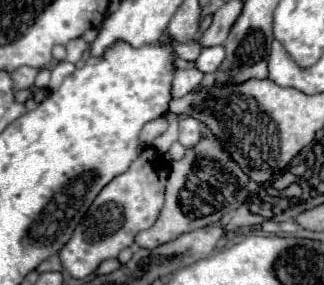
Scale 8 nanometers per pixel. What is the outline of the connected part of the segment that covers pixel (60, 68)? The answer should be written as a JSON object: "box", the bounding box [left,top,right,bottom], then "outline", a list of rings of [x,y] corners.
{"box":[48,62,74,92],"outline":[[[58,62],[54,68],[52,68],[52,78],[50,78],[50,84],[48,84],[48,90],[54,92],[56,88],[60,88],[60,84],[64,82],[66,76],[70,76],[74,72],[74,64],[70,62]]]}

